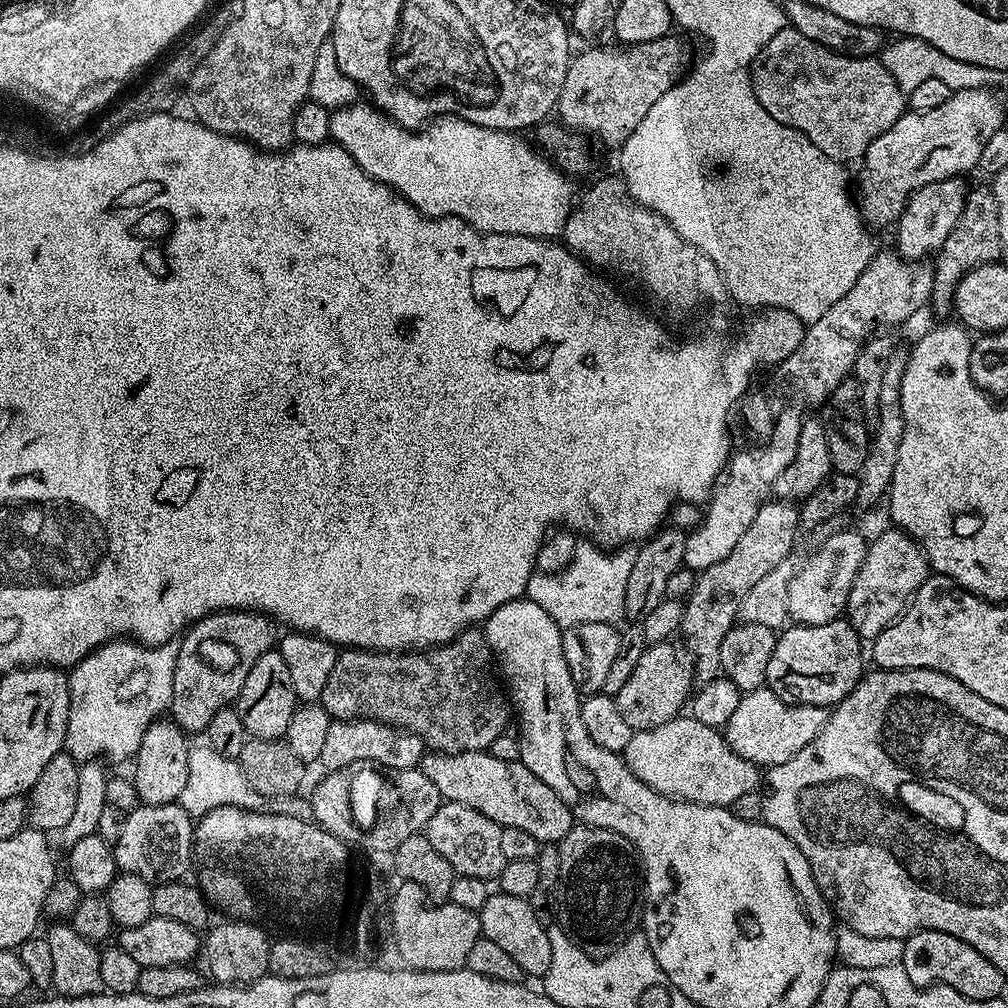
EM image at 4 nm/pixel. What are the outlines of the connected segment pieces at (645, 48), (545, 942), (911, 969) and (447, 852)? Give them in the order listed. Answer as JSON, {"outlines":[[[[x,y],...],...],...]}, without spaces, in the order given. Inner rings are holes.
{"outlines":[[[[676,34],[654,42],[615,47],[588,48],[581,56],[573,55],[566,70],[566,82],[562,82],[562,94],[555,106],[558,116],[560,112],[559,123],[565,129],[588,138],[597,136],[612,150],[619,149],[626,138],[634,134],[650,106],[654,106],[654,102],[658,102],[658,98],[662,98],[662,94],[685,75],[690,64],[684,53],[684,44]]],[[[496,890],[488,895],[478,911],[483,939],[495,942],[518,966],[522,966],[525,977],[542,978],[550,970],[550,938],[545,921],[536,917],[531,899]]],[[[922,930],[904,941],[904,953],[900,959],[906,970],[906,978],[914,982],[916,988],[925,990],[933,984],[945,984],[958,994],[975,1000],[998,1000],[1005,995],[1006,977],[990,958],[982,958],[974,946],[962,942],[962,938],[954,938],[954,934],[942,934],[938,930]]],[[[458,802],[441,803],[439,810],[430,818],[426,835],[430,846],[450,862],[456,876],[469,876],[487,882],[492,882],[499,877],[505,866],[502,854],[502,834],[500,825],[486,818],[486,814],[478,814],[470,806],[462,806]]]]}

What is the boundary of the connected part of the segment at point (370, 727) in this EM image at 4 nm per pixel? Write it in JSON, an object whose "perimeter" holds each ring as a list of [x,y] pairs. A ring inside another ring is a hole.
{"perimeter":[[[333,720],[330,730],[326,730],[326,739],[322,746],[319,767],[324,767],[325,773],[342,770],[354,762],[366,762],[381,768],[414,768],[419,765],[426,751],[426,745],[418,734],[405,732],[403,728],[395,728],[393,724],[383,724],[380,720]]]}

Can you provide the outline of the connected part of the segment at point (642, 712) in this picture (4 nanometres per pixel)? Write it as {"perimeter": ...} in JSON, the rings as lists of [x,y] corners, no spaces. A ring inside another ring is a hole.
{"perimeter":[[[665,642],[647,645],[642,658],[638,658],[638,666],[634,666],[634,671],[630,674],[630,678],[626,678],[622,690],[618,690],[618,694],[614,698],[616,705],[622,713],[626,726],[630,726],[633,732],[645,732],[651,728],[662,726],[666,722],[676,719],[685,711],[694,692],[694,657],[687,647],[677,644],[676,642]]]}

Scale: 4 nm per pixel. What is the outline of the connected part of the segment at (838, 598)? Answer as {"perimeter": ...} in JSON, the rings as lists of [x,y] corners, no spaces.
{"perimeter":[[[841,530],[823,537],[820,549],[797,568],[788,591],[788,614],[796,624],[822,626],[845,615],[854,578],[868,553],[869,541],[856,532]]]}

